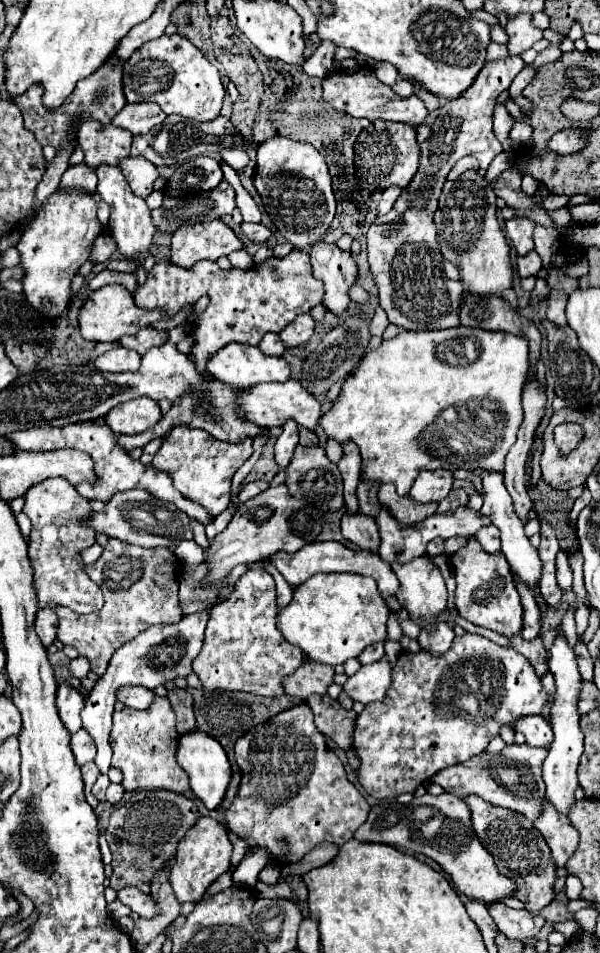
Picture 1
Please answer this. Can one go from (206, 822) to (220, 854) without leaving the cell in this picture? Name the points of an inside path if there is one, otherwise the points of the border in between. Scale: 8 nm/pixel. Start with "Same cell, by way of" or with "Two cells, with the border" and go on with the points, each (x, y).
Same cell, by way of (211, 840), (225, 852)

